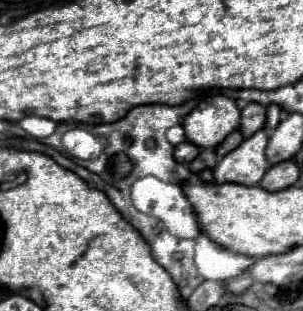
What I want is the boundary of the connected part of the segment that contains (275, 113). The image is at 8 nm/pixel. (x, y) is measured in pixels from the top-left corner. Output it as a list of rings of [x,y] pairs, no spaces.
[[[270,104],[268,106],[268,116],[266,116],[266,130],[274,130],[276,126],[278,126],[278,120],[280,120],[280,108],[278,108],[278,104]]]

